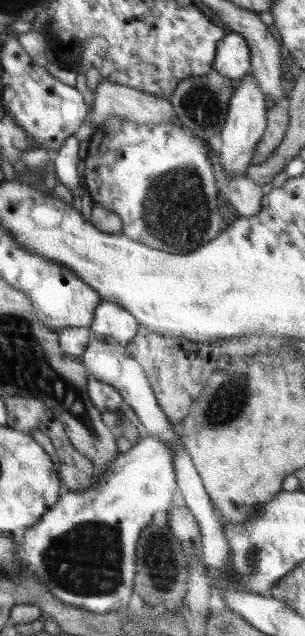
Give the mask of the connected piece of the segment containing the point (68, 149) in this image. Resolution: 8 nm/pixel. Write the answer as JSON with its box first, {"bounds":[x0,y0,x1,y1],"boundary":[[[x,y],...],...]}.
{"bounds":[52,134,81,193],"boundary":[[[75,134],[70,135],[64,141],[62,148],[57,150],[58,154],[53,159],[55,168],[52,173],[57,177],[57,180],[62,182],[73,193],[81,189],[79,183],[80,177],[77,171],[77,166],[81,161],[78,156],[80,143]]]}

